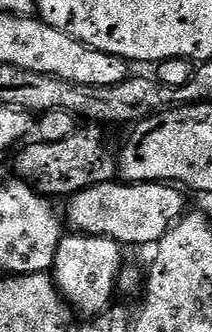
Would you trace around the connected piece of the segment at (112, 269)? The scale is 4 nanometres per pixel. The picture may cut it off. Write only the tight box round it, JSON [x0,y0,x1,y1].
[53,233,125,315]

